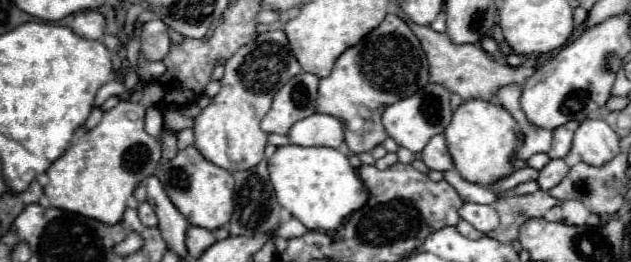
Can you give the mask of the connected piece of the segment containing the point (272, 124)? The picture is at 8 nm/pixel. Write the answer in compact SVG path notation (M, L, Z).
M301 72L291 78L273 98L271 110L261 120L263 132L287 134L289 128L311 114L315 114L319 78L309 72Z

